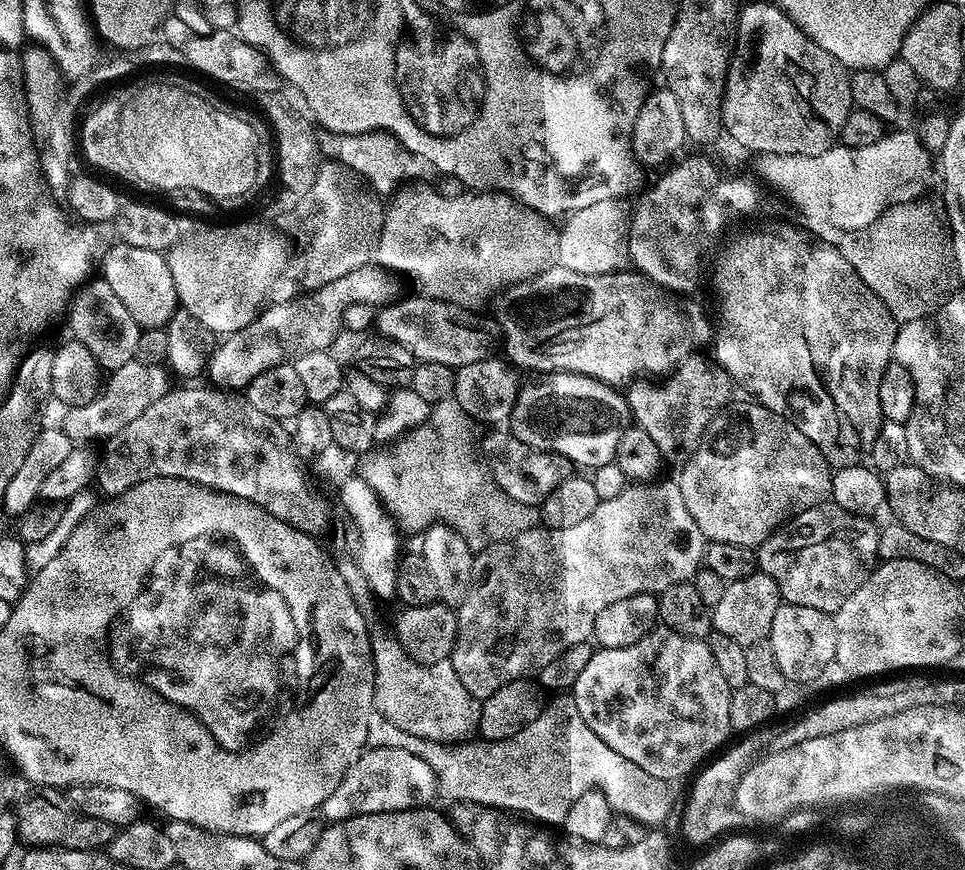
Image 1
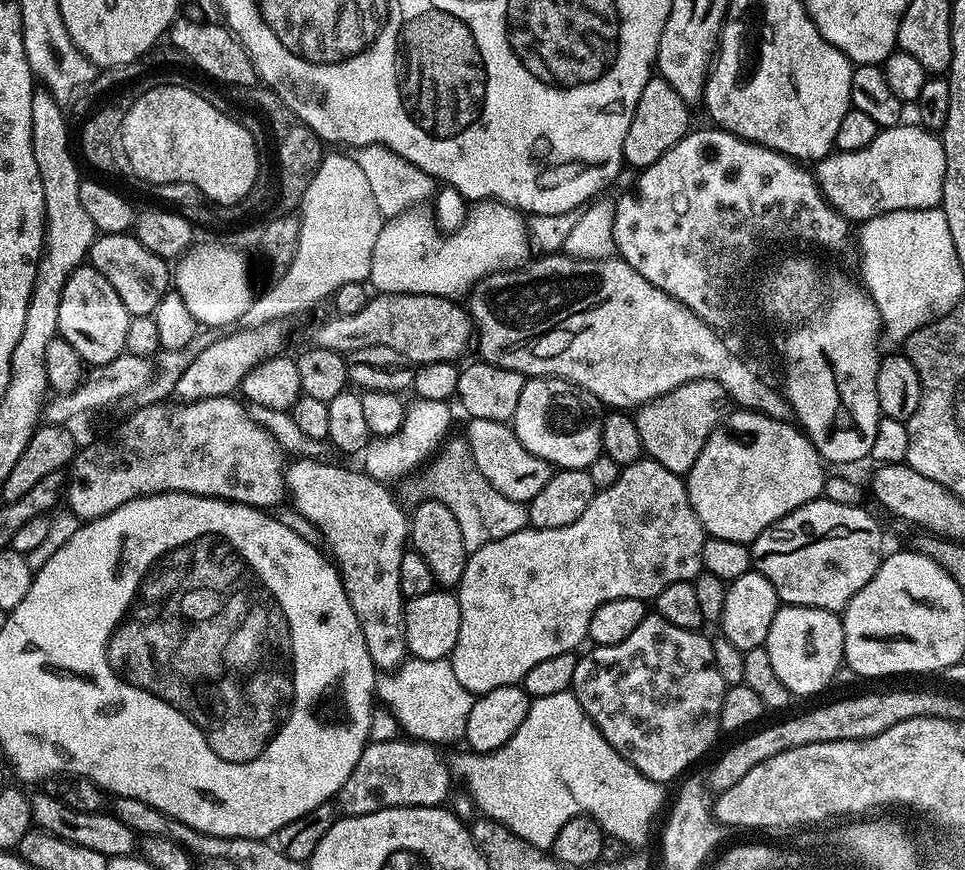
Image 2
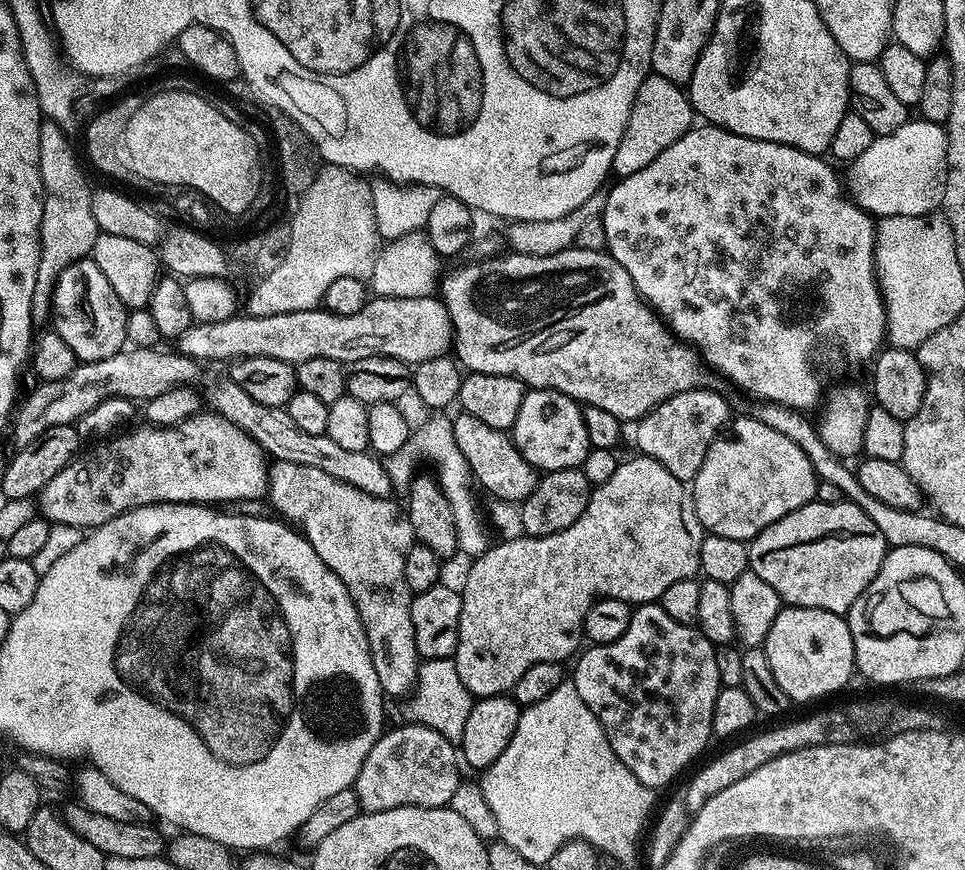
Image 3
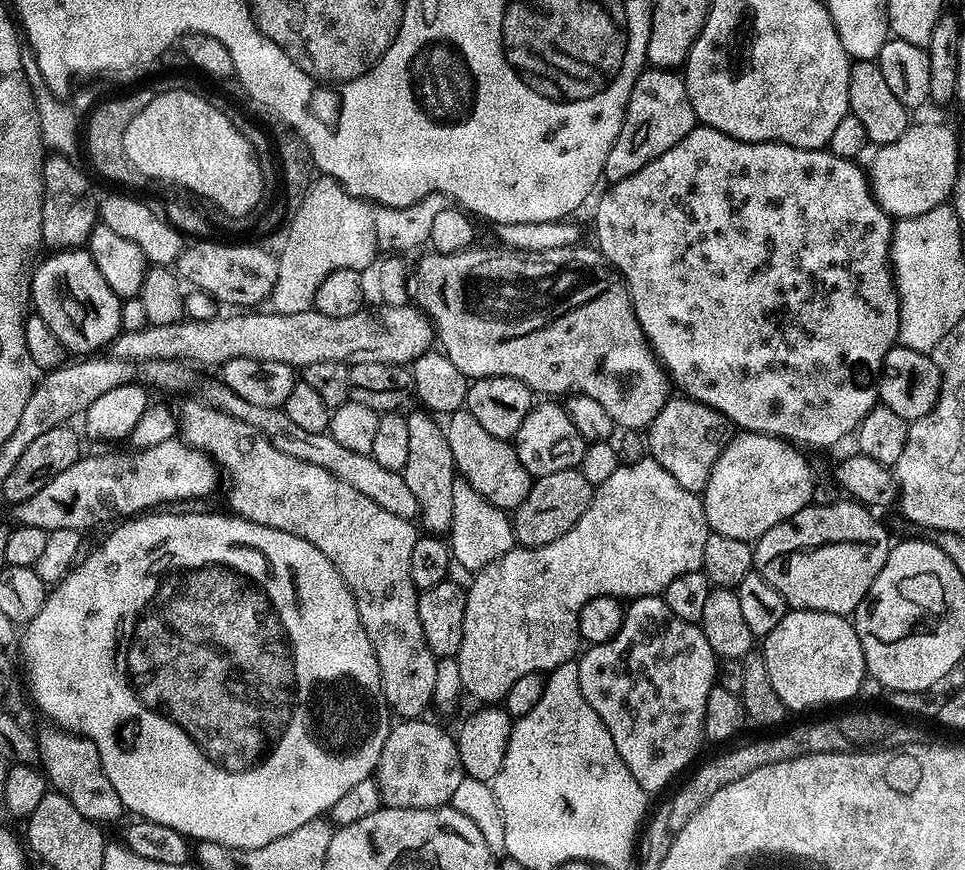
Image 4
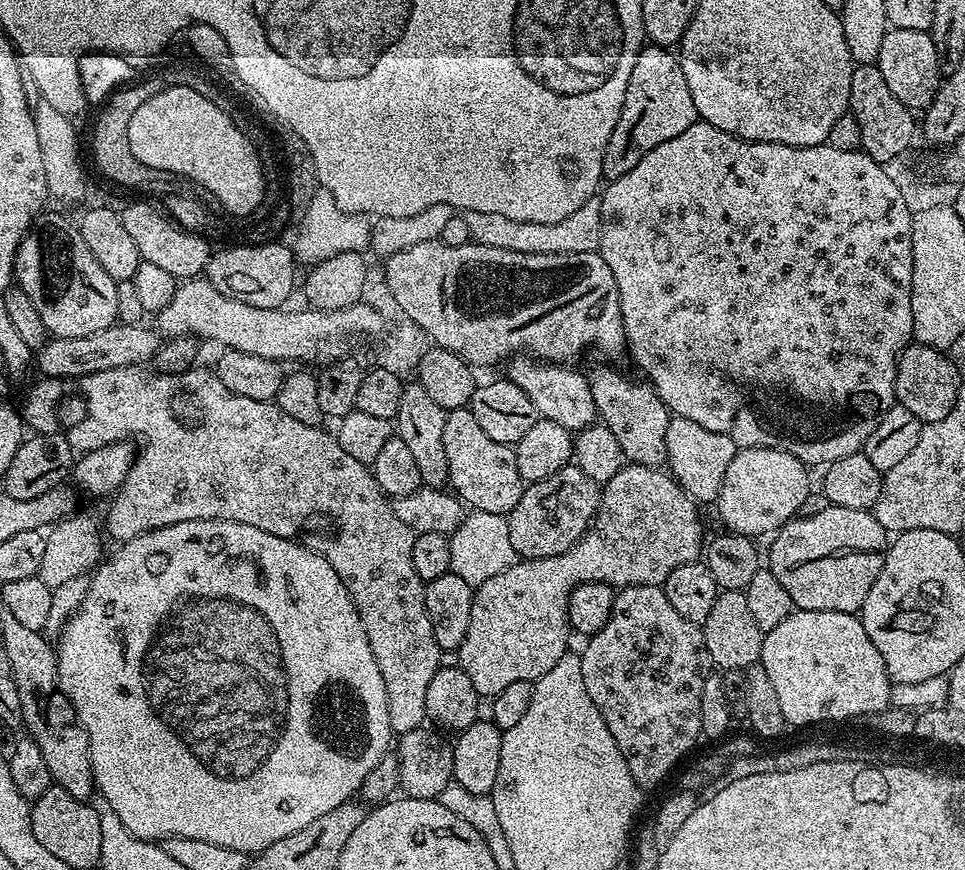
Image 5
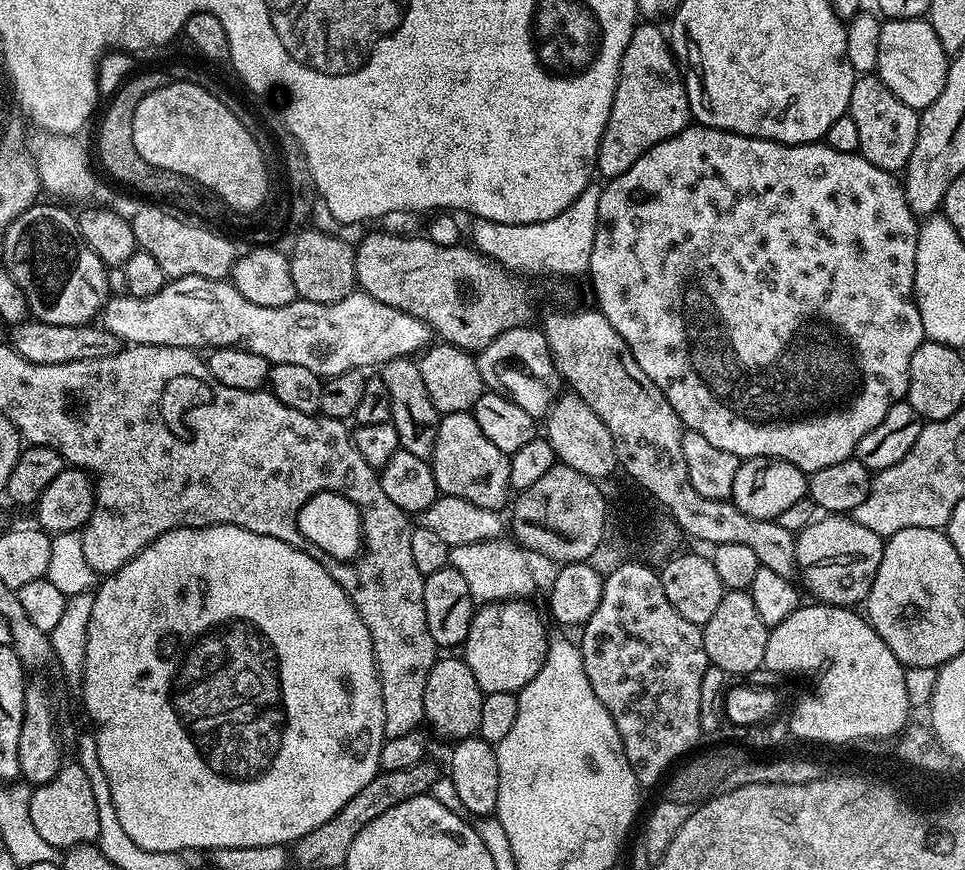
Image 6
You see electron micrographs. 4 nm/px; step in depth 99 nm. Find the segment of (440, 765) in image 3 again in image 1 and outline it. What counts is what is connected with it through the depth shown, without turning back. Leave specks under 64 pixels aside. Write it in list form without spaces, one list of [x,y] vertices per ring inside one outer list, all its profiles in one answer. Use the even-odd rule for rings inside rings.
[[[368,748],[353,762],[350,770],[346,770],[346,774],[342,774],[342,782],[338,782],[338,786],[334,786],[334,794],[330,794],[330,798],[326,798],[326,802],[322,806],[322,815],[325,821],[335,822],[348,820],[351,816],[361,816],[362,814],[382,814],[383,812],[401,812],[411,808],[426,808],[433,803],[432,799],[437,799],[437,796],[438,789],[434,770],[430,770],[430,766],[426,766],[426,762],[422,762],[422,758],[418,758],[418,754],[410,754],[410,750],[402,750],[401,748]]]

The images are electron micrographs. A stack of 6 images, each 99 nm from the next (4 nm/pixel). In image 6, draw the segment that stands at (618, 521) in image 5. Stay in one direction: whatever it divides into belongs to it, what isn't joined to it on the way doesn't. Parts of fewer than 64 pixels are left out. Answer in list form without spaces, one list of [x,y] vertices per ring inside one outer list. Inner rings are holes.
[[[507,598],[484,602],[472,613],[468,637],[464,639],[465,656],[474,679],[484,694],[519,693],[542,670],[548,656],[550,635],[534,605],[524,598]]]

